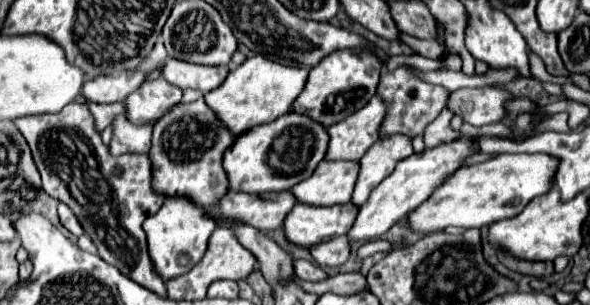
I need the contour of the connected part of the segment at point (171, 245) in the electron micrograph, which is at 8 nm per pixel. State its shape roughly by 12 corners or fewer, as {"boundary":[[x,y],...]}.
{"boundary":[[166,197],[144,221],[168,281],[204,257],[218,223],[190,197]]}

